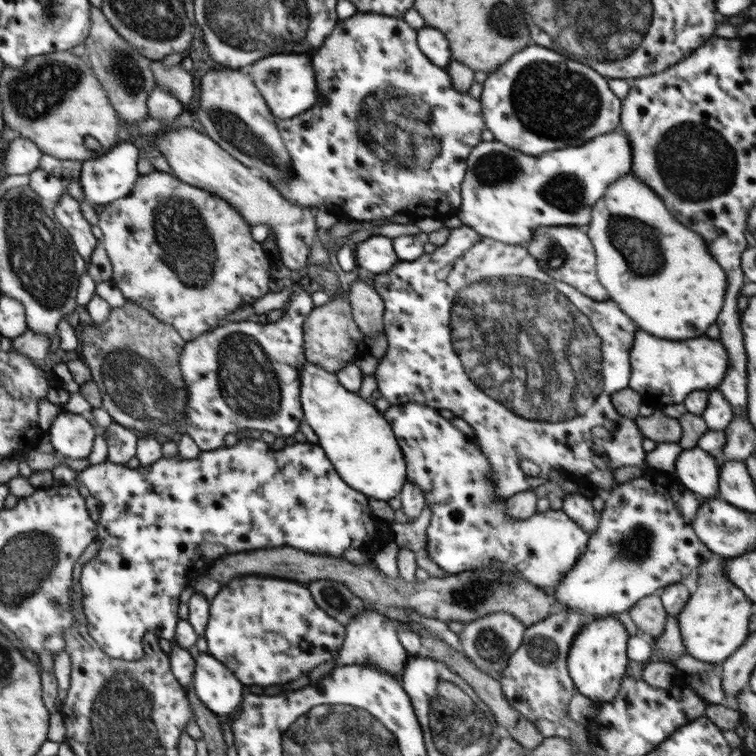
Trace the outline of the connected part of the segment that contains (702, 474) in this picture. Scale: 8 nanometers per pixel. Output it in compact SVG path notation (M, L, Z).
M696 446L678 455L674 474L691 492L710 500L719 498L719 469L716 458Z

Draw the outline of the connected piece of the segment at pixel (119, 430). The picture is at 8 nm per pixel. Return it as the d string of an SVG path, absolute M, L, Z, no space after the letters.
M112 423L104 429L108 454L106 460L112 463L127 464L128 460L136 456L138 436L125 425Z

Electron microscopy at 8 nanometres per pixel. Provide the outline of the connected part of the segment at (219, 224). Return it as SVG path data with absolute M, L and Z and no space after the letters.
M155 170L149 174L138 176L138 180L134 184L134 190L128 196L105 205L104 211L99 215L97 226L100 227L104 234L101 244L104 250L106 250L112 265L112 284L122 292L124 298L138 303L138 305L150 311L158 320L174 327L185 341L194 340L194 338L198 338L204 332L218 327L223 323L225 316L232 314L234 310L238 310L245 304L253 305L256 300L270 292L270 281L273 277L270 274L271 268L269 263L272 258L262 250L260 243L253 240L251 235L252 227L243 220L236 208L230 206L226 200L222 200L222 198L218 198L218 196L214 196L214 194L202 190L202 188L186 184L178 177L167 172Z

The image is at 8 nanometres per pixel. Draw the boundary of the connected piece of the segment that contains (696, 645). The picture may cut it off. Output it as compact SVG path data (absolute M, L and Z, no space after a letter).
M726 558L706 560L698 568L697 590L689 595L686 606L680 610L677 623L686 653L696 660L720 665L732 656L748 637L748 624L753 602L726 578Z

